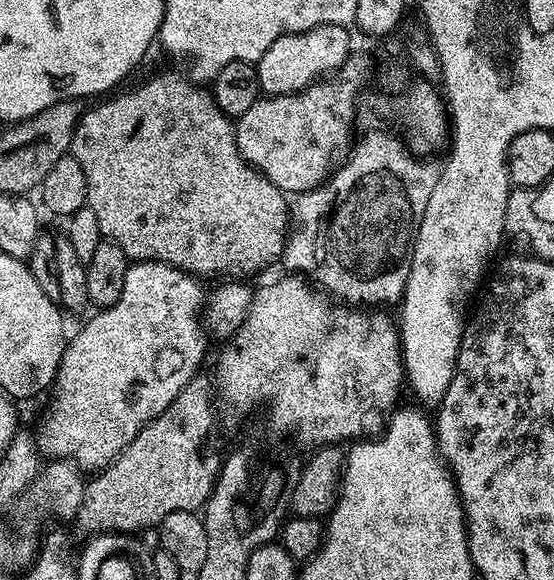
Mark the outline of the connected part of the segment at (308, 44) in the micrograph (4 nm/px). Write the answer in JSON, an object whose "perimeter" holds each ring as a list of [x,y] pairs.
{"perimeter":[[[317,25],[301,33],[277,37],[259,58],[259,89],[264,96],[292,95],[318,83],[320,79],[338,71],[348,55],[352,54],[351,35],[341,25]]]}

